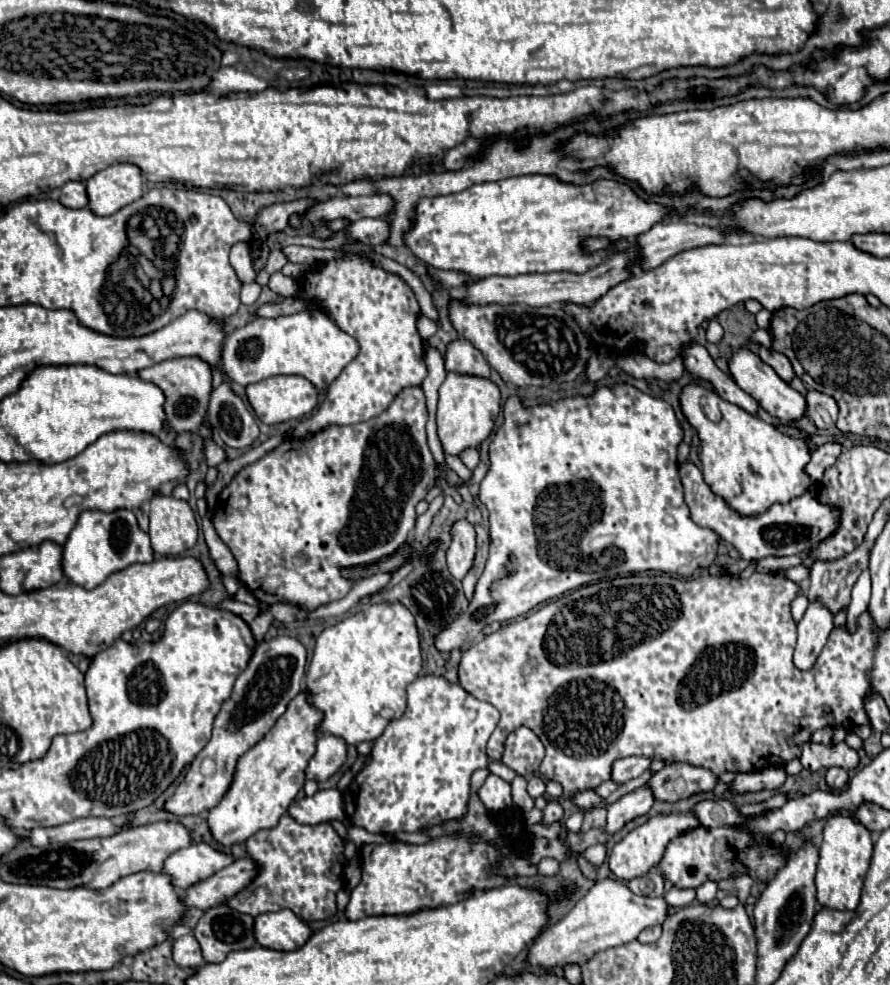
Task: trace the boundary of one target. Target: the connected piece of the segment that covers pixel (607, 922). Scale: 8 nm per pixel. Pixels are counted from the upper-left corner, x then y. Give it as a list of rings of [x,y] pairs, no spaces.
[[[605,879],[595,883],[591,891],[569,911],[569,915],[565,915],[557,925],[553,925],[535,941],[535,945],[529,949],[527,961],[541,967],[555,967],[565,963],[581,965],[599,951],[637,939],[643,929],[663,925],[667,917],[669,905],[663,897],[639,897],[623,883]]]

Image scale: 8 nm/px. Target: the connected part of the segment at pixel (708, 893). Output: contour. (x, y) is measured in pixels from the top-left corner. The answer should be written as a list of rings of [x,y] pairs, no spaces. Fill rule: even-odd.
[[[705,883],[703,887],[697,889],[697,901],[703,903],[703,905],[709,905],[715,901],[715,895],[717,895],[717,885],[715,883]]]

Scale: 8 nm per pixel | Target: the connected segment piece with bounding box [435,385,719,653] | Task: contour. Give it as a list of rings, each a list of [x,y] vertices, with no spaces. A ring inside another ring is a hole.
[[[617,385],[611,389],[601,387],[591,397],[569,397],[553,405],[539,405],[533,409],[525,409],[517,397],[509,397],[503,407],[503,413],[505,413],[505,423],[503,427],[497,429],[493,443],[489,447],[491,465],[485,479],[481,481],[481,491],[479,491],[479,499],[489,509],[489,537],[491,537],[489,559],[487,559],[483,575],[477,581],[469,607],[463,613],[459,613],[451,623],[441,627],[439,633],[435,635],[437,651],[441,653],[449,653],[453,649],[467,651],[467,645],[471,643],[471,639],[481,635],[485,625],[493,621],[505,623],[505,621],[517,619],[547,599],[559,597],[565,591],[571,591],[571,589],[577,589],[577,587],[583,587],[607,577],[619,577],[619,575],[643,573],[643,571],[663,571],[667,575],[679,575],[679,577],[689,579],[701,569],[701,559],[703,559],[703,571],[715,561],[717,543],[719,543],[717,533],[693,523],[689,515],[689,507],[683,501],[683,487],[681,487],[679,465],[677,465],[677,445],[683,439],[683,429],[679,427],[675,411],[669,403],[665,403],[663,399],[651,397],[647,393],[641,393],[631,385]]]

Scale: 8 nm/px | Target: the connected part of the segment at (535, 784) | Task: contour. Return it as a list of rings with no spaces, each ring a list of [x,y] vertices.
[[[537,775],[529,777],[527,791],[529,791],[529,795],[531,795],[533,799],[535,799],[535,797],[541,797],[541,795],[545,793],[545,783],[543,783],[543,779],[541,779],[541,777],[537,777]]]

